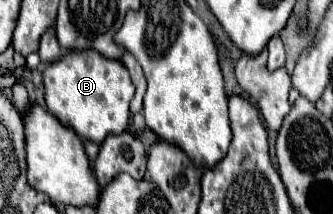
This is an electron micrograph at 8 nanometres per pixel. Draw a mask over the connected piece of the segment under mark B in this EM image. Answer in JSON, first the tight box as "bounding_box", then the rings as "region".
{"bounding_box":[44,50,134,144],"region":[[[68,50],[60,60],[44,70],[44,96],[48,112],[58,118],[64,126],[70,126],[80,138],[92,140],[96,144],[104,142],[108,134],[120,134],[128,128],[130,120],[130,100],[134,96],[134,84],[128,70],[120,60],[104,58],[94,50]]]}

